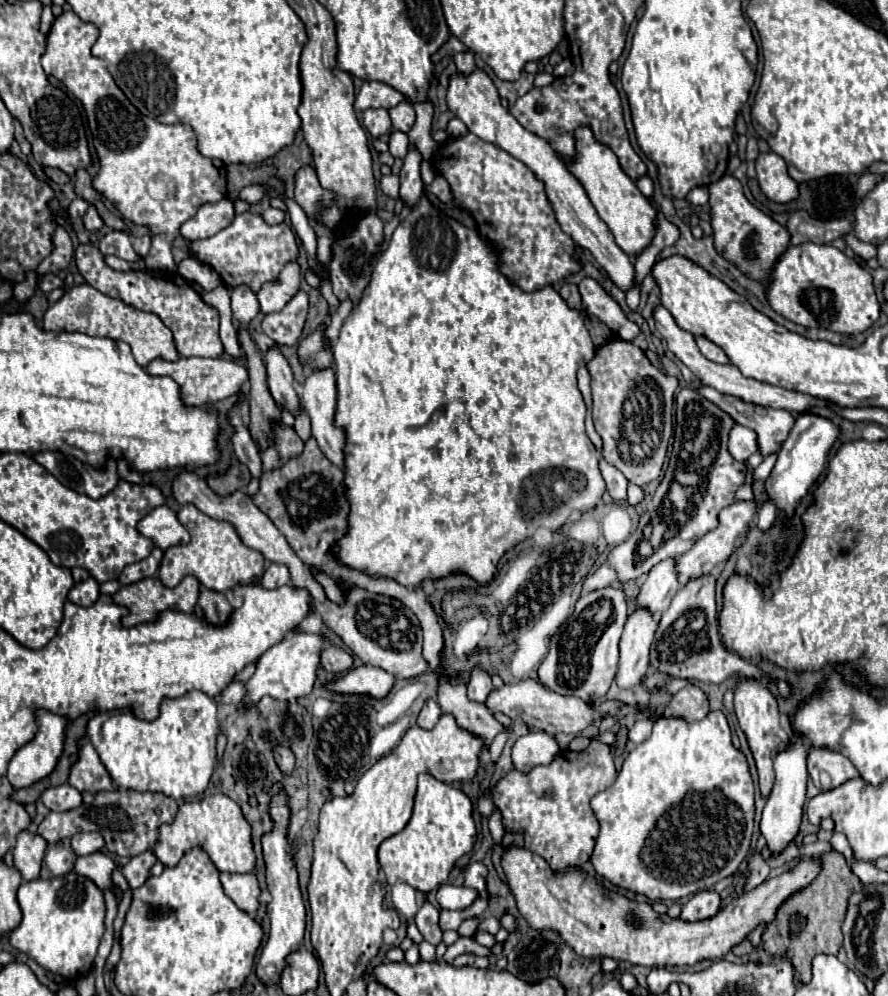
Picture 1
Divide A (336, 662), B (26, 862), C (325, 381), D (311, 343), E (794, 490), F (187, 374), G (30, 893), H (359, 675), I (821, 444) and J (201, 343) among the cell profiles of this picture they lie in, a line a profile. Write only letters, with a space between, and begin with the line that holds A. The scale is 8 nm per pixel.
A
B
C
D
E I
F
G
H
J

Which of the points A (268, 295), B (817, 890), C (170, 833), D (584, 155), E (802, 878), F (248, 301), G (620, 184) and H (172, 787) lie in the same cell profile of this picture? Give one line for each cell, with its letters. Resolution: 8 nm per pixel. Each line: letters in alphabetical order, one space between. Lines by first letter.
A
B
C
D G
E
F
H

